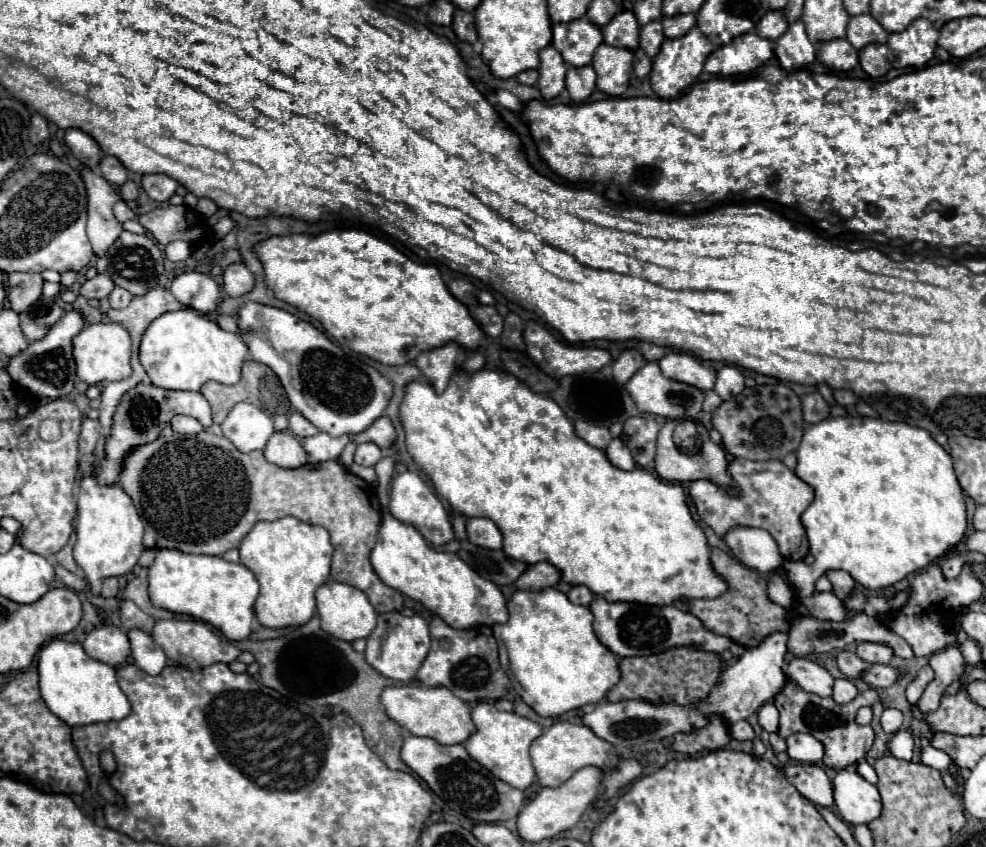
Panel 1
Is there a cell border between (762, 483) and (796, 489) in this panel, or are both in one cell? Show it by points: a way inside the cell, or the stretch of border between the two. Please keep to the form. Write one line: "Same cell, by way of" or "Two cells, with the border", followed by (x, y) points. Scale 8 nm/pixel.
Same cell, by way of (796, 490)

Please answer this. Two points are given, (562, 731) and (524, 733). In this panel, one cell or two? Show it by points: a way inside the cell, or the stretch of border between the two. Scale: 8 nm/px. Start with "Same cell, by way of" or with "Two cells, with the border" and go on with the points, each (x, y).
Two cells, with the border (536, 784), (537, 776), (534, 766), (532, 766), (530, 748), (532, 747), (532, 742), (542, 736), (544, 730)

